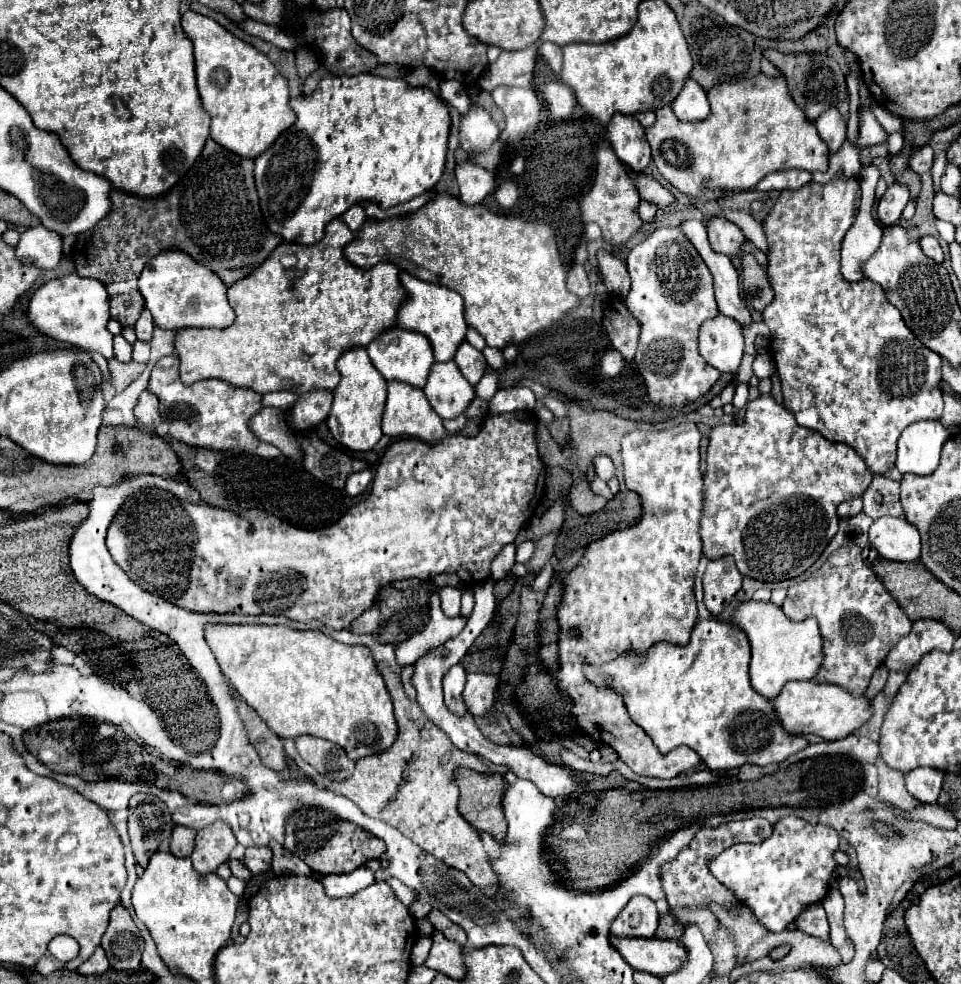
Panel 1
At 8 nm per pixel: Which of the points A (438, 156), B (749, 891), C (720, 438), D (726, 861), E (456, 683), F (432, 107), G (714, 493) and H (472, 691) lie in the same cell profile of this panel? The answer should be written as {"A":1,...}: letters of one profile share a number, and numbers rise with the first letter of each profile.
{"A":1,"B":2,"C":3,"D":2,"E":4,"F":1,"G":3,"H":5}

